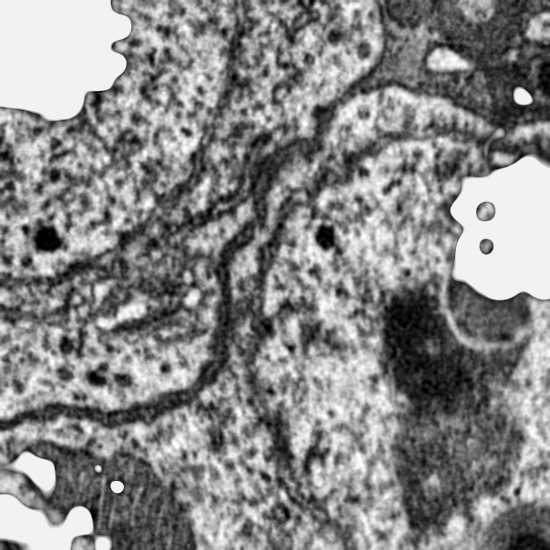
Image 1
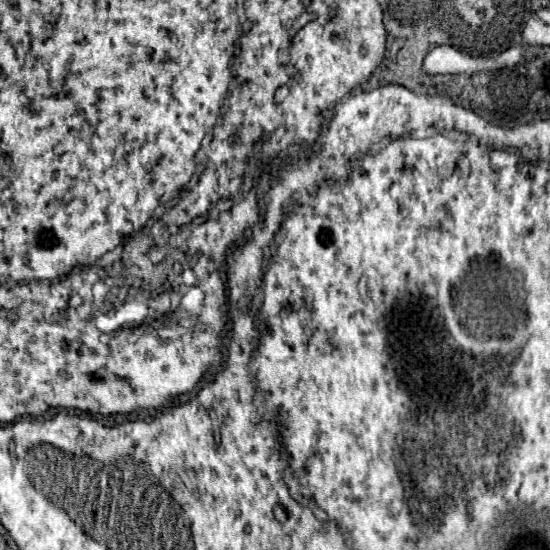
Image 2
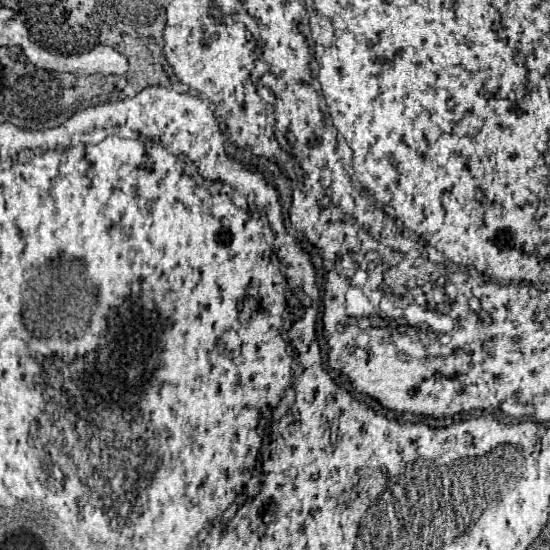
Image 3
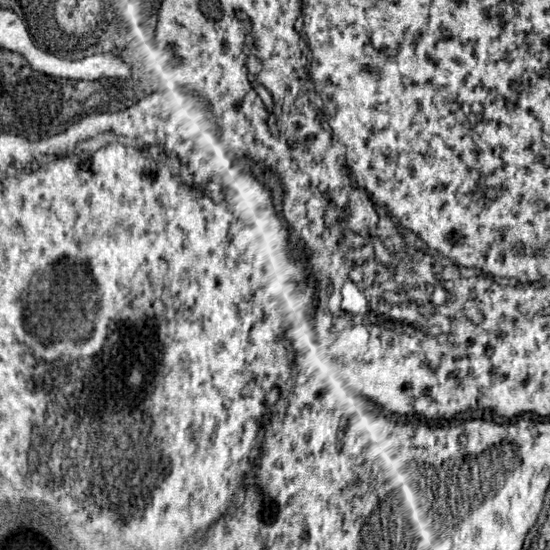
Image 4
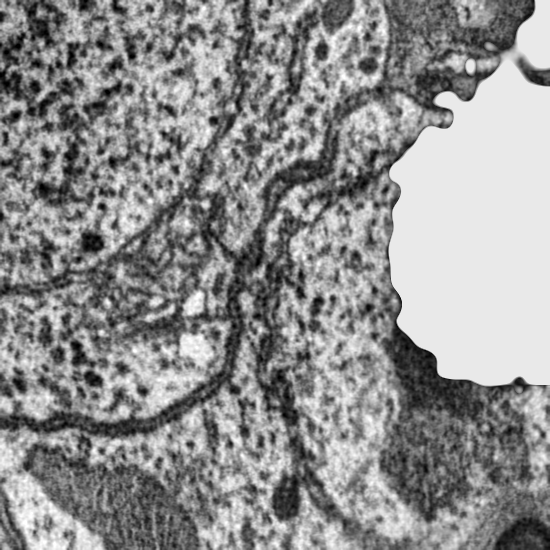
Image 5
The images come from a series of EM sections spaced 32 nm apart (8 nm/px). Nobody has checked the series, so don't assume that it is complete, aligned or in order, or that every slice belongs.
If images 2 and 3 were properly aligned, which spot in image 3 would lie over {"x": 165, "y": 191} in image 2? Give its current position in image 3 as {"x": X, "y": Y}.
{"x": 384, "y": 191}

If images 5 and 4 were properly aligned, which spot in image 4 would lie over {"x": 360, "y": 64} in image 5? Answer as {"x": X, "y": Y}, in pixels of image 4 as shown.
{"x": 186, "y": 60}

